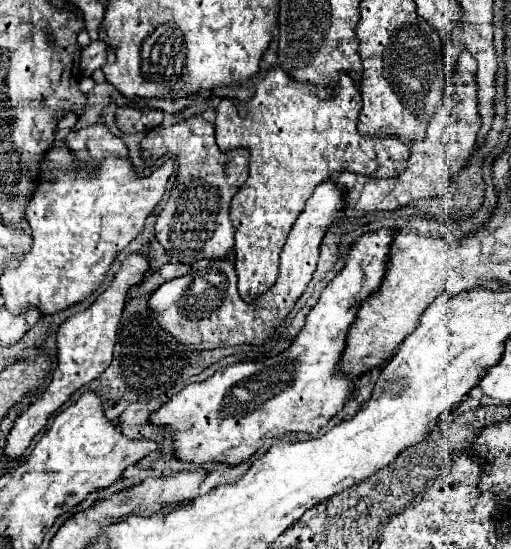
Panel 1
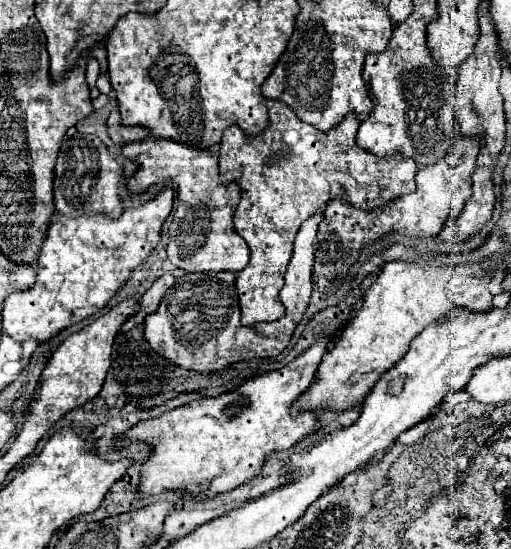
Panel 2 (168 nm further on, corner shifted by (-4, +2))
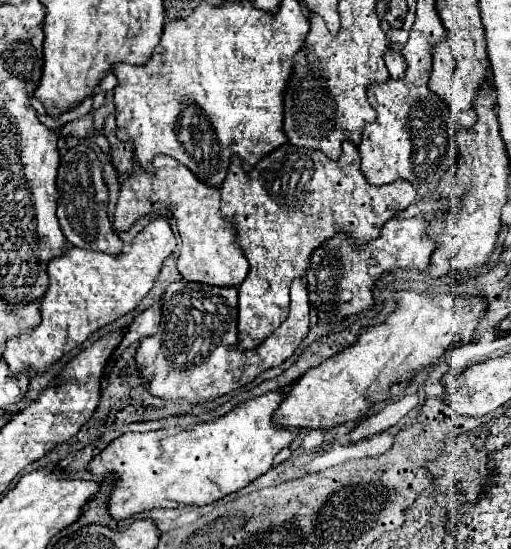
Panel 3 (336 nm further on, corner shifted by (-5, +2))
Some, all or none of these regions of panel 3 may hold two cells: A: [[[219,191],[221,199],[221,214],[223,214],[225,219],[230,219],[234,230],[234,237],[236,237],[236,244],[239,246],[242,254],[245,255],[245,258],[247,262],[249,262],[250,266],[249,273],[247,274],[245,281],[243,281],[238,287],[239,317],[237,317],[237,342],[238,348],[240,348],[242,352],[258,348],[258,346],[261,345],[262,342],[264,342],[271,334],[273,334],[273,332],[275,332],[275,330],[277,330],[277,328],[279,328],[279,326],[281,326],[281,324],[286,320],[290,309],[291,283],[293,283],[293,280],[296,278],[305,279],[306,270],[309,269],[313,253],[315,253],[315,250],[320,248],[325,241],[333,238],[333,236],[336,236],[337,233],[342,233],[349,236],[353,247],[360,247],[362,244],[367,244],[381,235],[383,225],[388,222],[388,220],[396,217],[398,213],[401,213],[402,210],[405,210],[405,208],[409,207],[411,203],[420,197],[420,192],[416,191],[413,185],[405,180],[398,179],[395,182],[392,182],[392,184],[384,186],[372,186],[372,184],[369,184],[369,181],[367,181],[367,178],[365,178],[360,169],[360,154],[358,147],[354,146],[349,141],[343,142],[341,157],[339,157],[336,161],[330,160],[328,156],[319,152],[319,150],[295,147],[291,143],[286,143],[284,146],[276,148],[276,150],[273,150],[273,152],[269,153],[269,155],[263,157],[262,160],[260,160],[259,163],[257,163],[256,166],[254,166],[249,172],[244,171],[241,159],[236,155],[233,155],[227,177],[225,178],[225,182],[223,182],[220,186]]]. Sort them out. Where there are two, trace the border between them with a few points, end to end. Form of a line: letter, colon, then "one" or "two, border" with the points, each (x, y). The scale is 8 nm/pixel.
A: one

